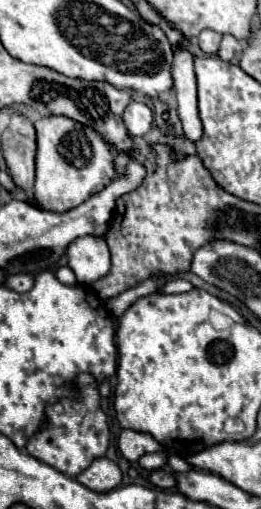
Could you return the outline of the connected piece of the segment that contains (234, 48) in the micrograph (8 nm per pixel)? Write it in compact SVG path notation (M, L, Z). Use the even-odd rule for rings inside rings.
M224 35L224 37L222 37L222 43L220 43L218 57L220 57L222 61L234 63L234 61L242 55L242 51L244 51L244 45L242 45L238 39L234 39L232 35Z

